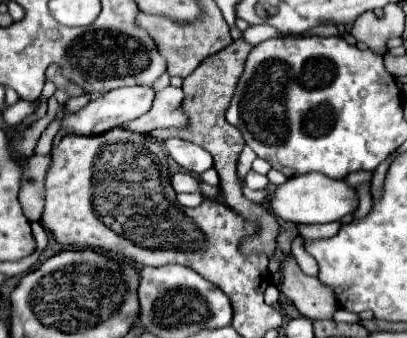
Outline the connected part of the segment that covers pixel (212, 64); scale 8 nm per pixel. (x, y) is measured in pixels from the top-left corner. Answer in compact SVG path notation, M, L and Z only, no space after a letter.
M234 40L228 48L224 48L220 54L214 54L210 56L206 62L202 62L188 78L184 78L184 110L190 118L190 126L188 128L164 128L164 130L152 130L152 132L146 132L146 136L152 136L156 140L166 140L170 136L174 138L182 138L182 140L188 140L192 144L198 144L202 146L204 150L208 150L214 158L214 168L216 172L220 174L220 192L224 196L224 202L236 212L240 214L242 218L250 220L252 224L258 224L258 230L250 236L246 236L242 242L240 242L240 252L242 254L250 254L250 252L258 252L258 254L264 254L264 256L272 256L274 250L276 250L276 238L278 238L278 220L274 214L270 214L268 208L264 208L262 204L256 204L252 200L248 200L242 192L242 180L238 178L238 172L236 172L236 164L238 164L238 156L244 148L244 138L242 134L238 132L238 128L234 128L232 124L226 122L224 114L226 114L226 108L230 106L230 100L234 96L234 90L236 90L236 84L244 72L244 64L246 64L246 58L252 50L252 44L248 44L246 40Z

